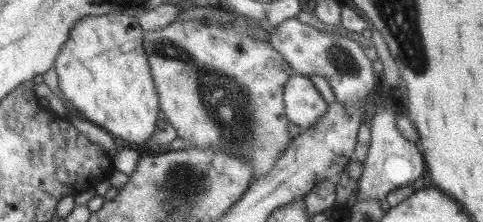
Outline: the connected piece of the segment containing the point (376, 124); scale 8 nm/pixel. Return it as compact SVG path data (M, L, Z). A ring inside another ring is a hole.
M379 105L376 113L368 120L372 130L372 139L370 150L363 163L364 171L362 177L358 180L358 199L376 199L387 198L387 194L398 188L413 184L414 180L424 176L427 168L425 158L418 147L418 144L409 142L396 128L396 119L400 111L393 111L392 108L386 108Z

